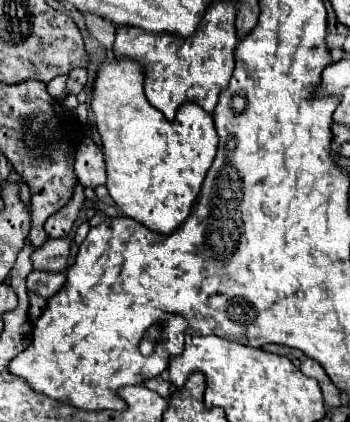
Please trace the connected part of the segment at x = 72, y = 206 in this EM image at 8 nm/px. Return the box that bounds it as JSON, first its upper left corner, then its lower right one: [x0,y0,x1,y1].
[44,181,84,237]

